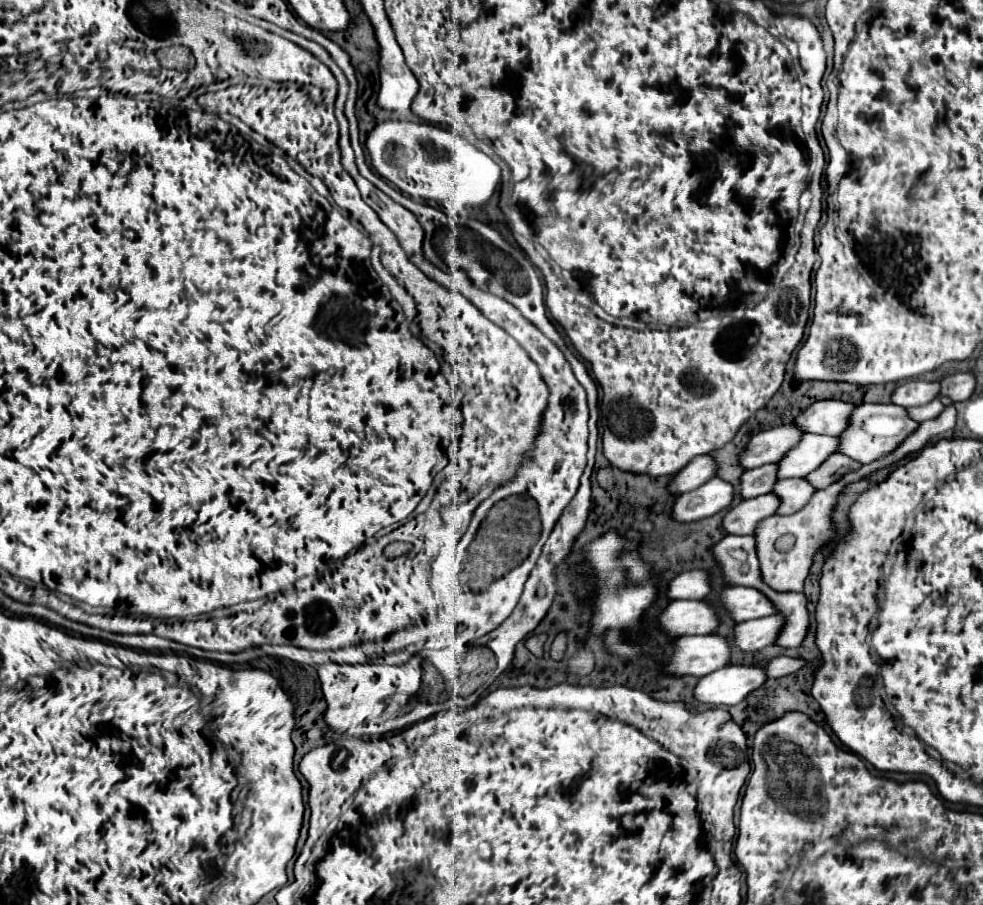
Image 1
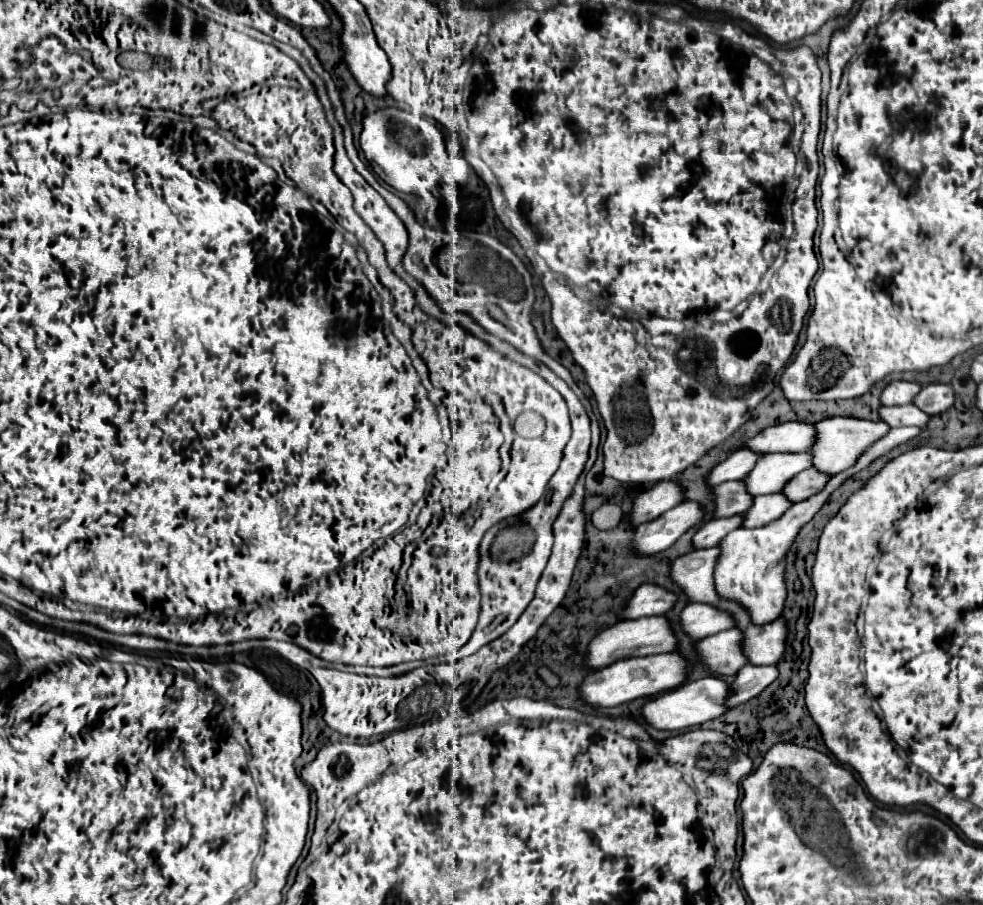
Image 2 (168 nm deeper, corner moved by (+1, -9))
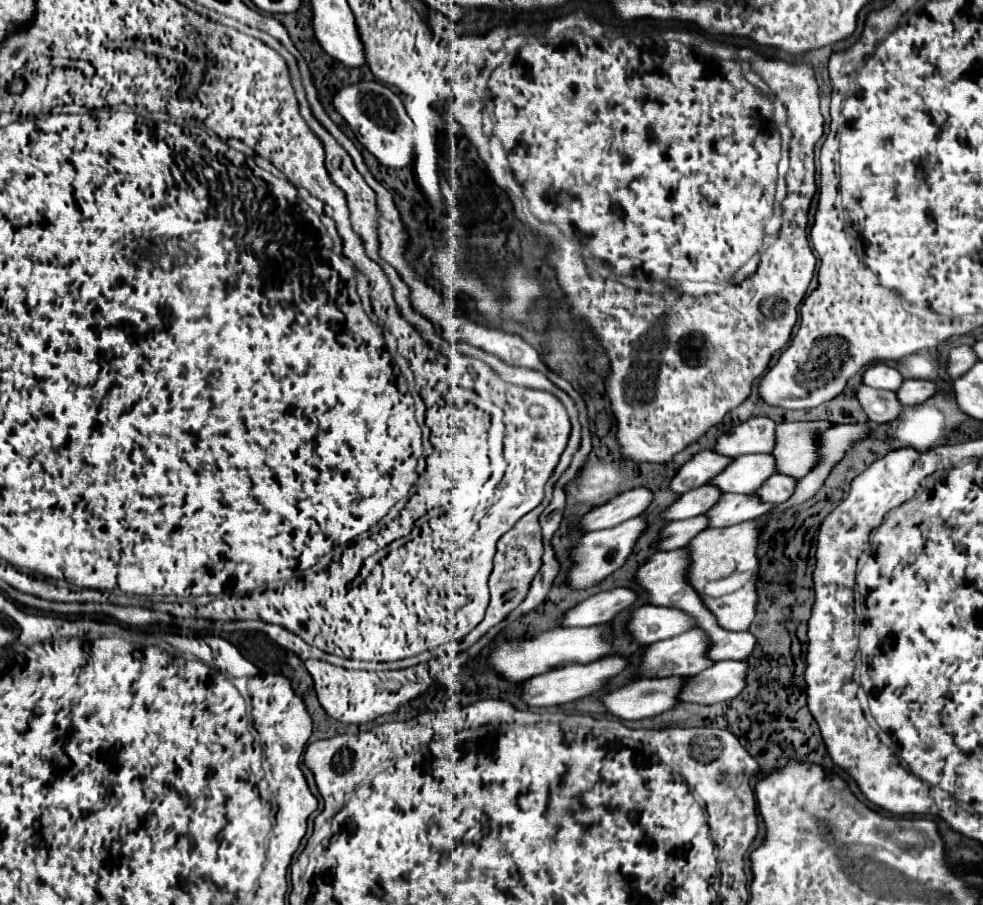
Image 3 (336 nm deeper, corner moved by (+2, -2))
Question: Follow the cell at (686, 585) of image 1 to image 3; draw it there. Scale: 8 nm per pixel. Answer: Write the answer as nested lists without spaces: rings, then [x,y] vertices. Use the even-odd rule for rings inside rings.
[[[617,587],[611,591],[597,593],[583,603],[575,605],[563,615],[563,627],[591,627],[599,623],[613,621],[621,611],[635,605],[639,591],[629,587]]]

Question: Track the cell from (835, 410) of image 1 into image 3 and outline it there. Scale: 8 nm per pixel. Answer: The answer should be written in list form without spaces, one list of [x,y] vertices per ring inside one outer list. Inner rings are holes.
[[[751,417],[723,433],[717,439],[715,451],[733,459],[747,453],[771,453],[775,447],[775,425],[769,417]]]

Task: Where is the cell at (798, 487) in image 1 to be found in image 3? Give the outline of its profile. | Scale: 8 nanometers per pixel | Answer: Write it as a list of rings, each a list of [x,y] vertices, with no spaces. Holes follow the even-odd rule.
[[[725,493],[719,503],[707,511],[709,527],[729,527],[737,525],[749,519],[757,519],[761,513],[765,515],[773,505],[767,505],[759,501],[753,495],[737,495],[737,493]]]

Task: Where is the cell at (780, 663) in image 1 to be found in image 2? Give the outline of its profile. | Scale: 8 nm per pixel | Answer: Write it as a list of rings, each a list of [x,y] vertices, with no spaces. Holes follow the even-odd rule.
[[[744,664],[734,680],[730,682],[730,694],[724,700],[726,708],[736,708],[754,696],[758,696],[766,686],[770,686],[778,678],[778,670],[774,666],[752,666]]]

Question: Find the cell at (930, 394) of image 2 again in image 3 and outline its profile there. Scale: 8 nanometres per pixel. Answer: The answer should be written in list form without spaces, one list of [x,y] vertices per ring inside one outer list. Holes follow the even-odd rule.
[[[907,379],[907,381],[903,381],[901,389],[897,391],[897,397],[903,405],[921,405],[927,399],[931,399],[935,393],[937,393],[937,385],[933,381]]]

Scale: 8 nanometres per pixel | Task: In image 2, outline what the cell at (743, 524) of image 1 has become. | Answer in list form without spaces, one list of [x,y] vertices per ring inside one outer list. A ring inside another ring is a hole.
[[[730,516],[730,518],[712,518],[708,522],[702,522],[698,532],[692,536],[694,548],[712,548],[718,546],[720,540],[730,532],[740,528],[742,516]]]

